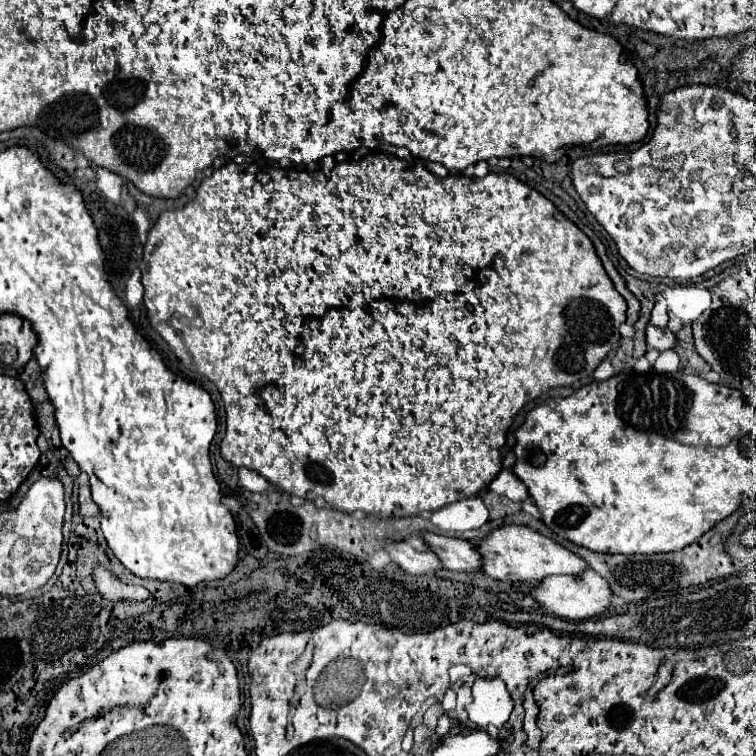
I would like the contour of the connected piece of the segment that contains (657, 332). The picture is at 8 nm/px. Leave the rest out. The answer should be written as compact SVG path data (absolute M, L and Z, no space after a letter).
M648 325L646 343L658 351L668 351L676 347L676 335L670 329L658 329L654 325Z

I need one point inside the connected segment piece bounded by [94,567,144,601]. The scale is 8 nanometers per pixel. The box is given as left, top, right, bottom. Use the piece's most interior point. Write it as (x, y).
(110, 588)

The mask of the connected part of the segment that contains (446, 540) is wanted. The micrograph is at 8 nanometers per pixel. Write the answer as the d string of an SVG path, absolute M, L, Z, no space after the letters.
M420 533L420 537L426 539L426 543L434 549L434 553L442 559L446 569L450 571L480 571L482 569L482 555L478 553L472 541L436 535L436 533Z

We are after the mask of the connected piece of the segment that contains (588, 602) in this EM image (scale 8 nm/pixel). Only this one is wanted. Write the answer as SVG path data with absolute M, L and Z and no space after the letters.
M584 571L582 575L574 575L574 577L570 575L546 577L546 581L538 583L538 587L532 591L532 597L550 613L562 619L580 621L580 619L590 619L590 617L604 615L606 611L610 611L614 591L610 589L610 585L606 585L604 577L600 577L594 571Z

